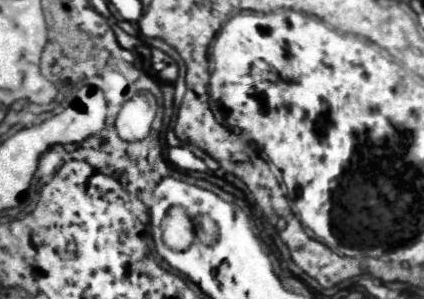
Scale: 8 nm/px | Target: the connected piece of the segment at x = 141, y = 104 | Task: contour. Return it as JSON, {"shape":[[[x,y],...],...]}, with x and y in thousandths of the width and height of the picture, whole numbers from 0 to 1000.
{"shape":[[[325,308],[302,341],[292,341],[288,368],[274,395],[278,455],[297,475],[321,475],[349,455],[358,401],[368,388],[373,348],[358,308]]]}

